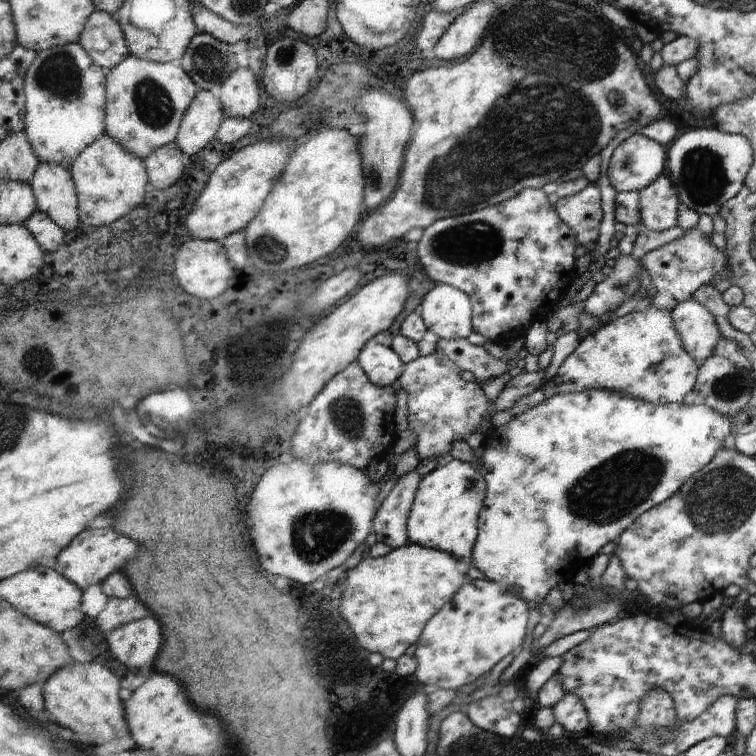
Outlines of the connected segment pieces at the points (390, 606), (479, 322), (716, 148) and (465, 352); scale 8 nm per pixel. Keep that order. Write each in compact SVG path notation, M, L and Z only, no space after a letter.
M407 544L405 548L391 550L385 558L365 558L355 570L349 572L347 578L347 588L343 596L343 606L341 614L345 620L351 624L353 632L357 634L361 648L369 652L379 652L385 660L399 660L405 656L411 644L419 642L423 632L427 630L427 624L455 600L455 596L465 588L465 584L475 576L475 572L459 560L455 554L443 552L439 548L429 548L429 546L417 546L417 544Z
M523 190L513 200L505 200L493 208L485 208L467 216L447 218L435 222L423 232L419 242L419 258L429 278L437 284L455 286L471 296L475 308L475 332L487 336L491 342L499 334L517 326L531 326L539 314L551 314L559 308L559 292L577 274L573 272L575 232L559 220L555 208L547 202L541 190Z
M689 130L681 134L667 150L667 176L679 194L679 202L701 214L717 214L727 200L733 200L745 186L745 176L753 164L751 142L743 136L715 130Z
M437 340L437 348L447 352L463 370L469 370L475 376L475 382L481 386L489 380L495 380L507 372L511 364L505 358L495 358L483 346L473 346L467 340Z

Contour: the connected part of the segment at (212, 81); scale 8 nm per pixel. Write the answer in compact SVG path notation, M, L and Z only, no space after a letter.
M199 30L179 64L203 90L219 92L219 86L239 68L233 60L235 54L239 52L233 52L233 44L225 44L213 34Z

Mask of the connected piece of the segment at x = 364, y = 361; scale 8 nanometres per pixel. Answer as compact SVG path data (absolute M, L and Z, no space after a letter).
M371 340L363 348L359 364L367 370L367 376L373 380L373 384L377 384L381 388L387 388L387 390L405 372L405 362L395 352L395 348L393 346L383 346L377 340Z

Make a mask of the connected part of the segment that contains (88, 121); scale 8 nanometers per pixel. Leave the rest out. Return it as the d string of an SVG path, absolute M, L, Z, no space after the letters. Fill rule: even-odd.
M77 42L77 44L63 44L49 50L43 50L37 54L35 62L31 64L25 80L25 96L27 96L27 134L31 138L31 144L41 160L41 164L63 164L71 166L85 148L95 144L105 132L107 132L107 70L103 70L91 54ZM75 82L79 82L81 88L71 88Z

